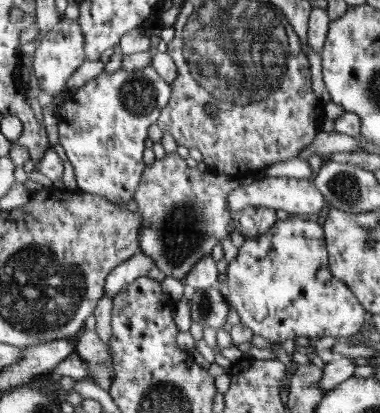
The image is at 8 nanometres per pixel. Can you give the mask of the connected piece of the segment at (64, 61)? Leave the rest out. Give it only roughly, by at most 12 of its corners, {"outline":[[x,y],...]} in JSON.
{"outline":[[77,19],[42,35],[33,69],[51,97],[87,62]]}

